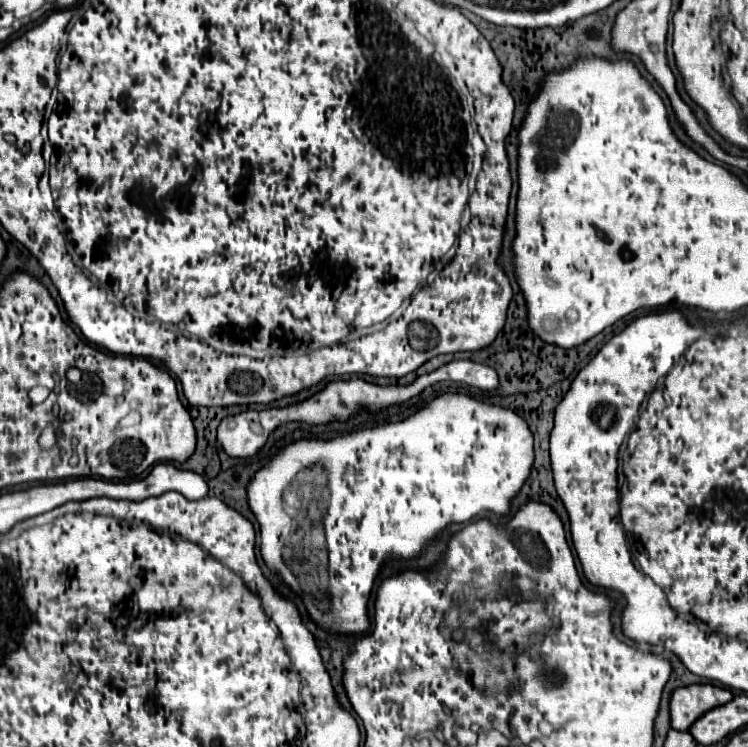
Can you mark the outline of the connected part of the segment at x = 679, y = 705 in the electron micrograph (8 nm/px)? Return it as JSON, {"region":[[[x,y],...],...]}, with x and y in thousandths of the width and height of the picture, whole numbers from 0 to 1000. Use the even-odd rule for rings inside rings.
{"region":[[[920,917],[904,922],[896,936],[898,976],[920,979],[925,968],[936,963],[944,952],[971,944],[979,936],[979,925],[957,917]]]}

